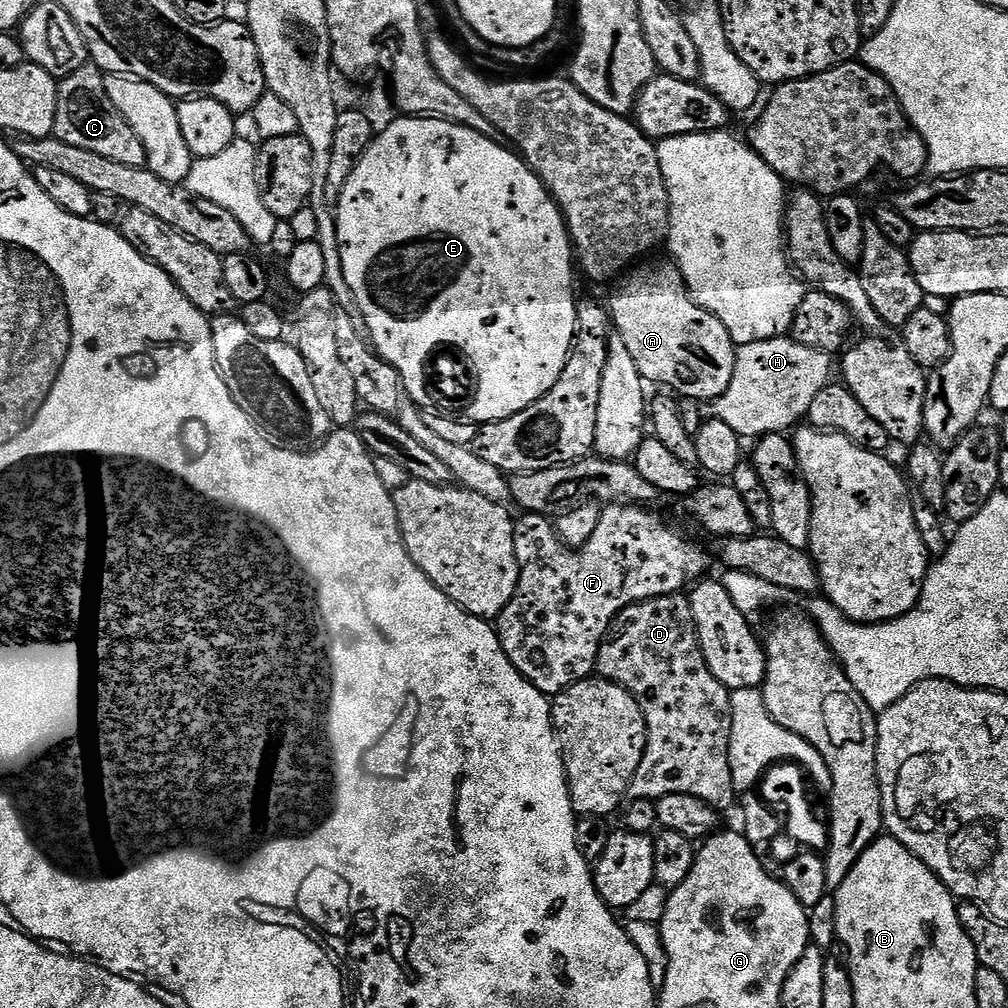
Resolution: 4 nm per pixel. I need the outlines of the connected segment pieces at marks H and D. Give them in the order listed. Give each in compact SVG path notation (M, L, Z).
M790 336L739 345L736 351L734 375L725 394L707 405L707 417L731 426L744 440L748 438L757 440L762 436L783 435L791 431L807 417L815 396L831 383L833 377L831 374L832 372L834 374L834 360L832 364L829 354L818 348L821 347L799 343Z
M677 594L675 596L659 596L653 600L643 600L640 604L631 604L629 608L623 608L612 621L611 631L613 633L605 639L600 646L600 653L596 656L594 665L595 671L601 677L610 682L614 682L618 686L625 688L638 702L638 706L642 710L642 714L646 718L646 730L648 731L648 741L646 742L646 750L642 762L638 766L638 770L632 779L630 796L632 800L661 800L666 794L688 794L690 798L698 798L702 802L706 802L711 808L723 810L731 806L735 800L738 800L738 793L734 782L732 781L732 771L730 770L730 734L732 733L732 692L722 686L722 682L718 682L718 678L714 678L714 674L710 674L710 666L706 666L706 658L700 649L700 639L696 633L694 626L694 614L692 613L692 602L687 595Z

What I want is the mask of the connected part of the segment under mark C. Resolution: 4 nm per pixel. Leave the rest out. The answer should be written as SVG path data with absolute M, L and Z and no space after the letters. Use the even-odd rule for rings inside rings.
M89 62L74 70L74 74L59 81L56 89L58 106L54 134L62 142L70 142L70 146L79 146L82 150L90 150L93 154L102 154L102 158L122 162L122 166L143 168L147 165L148 159L142 146L142 138L134 134L130 122L126 122L118 106L110 102L110 94L106 94L105 75L97 64Z

